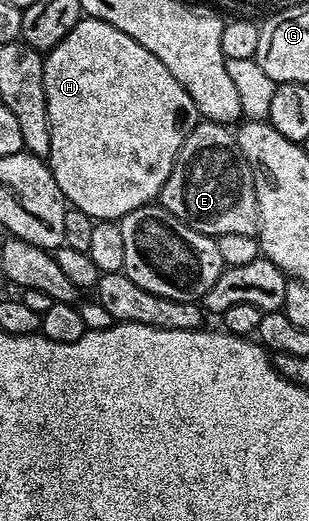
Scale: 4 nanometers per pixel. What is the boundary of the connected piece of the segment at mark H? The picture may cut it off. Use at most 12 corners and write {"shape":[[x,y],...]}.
{"shape":[[134,37],[44,55],[58,189],[94,221],[159,200],[202,119]]}

